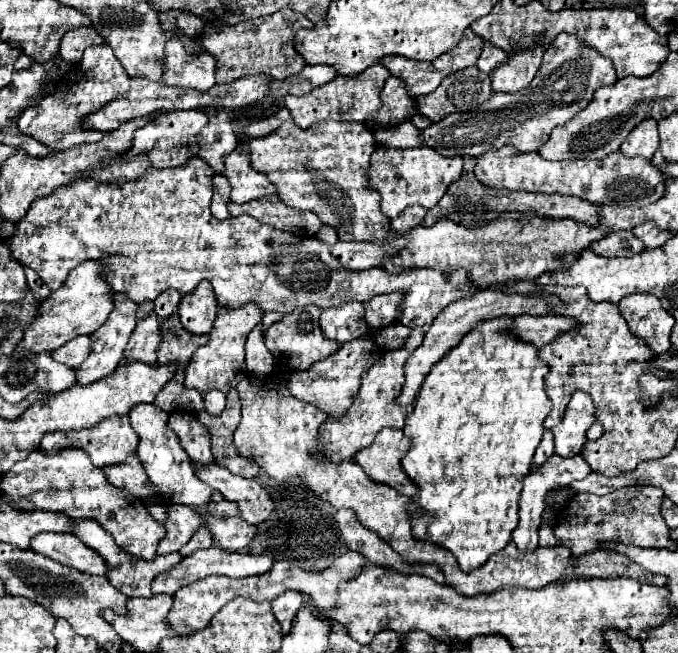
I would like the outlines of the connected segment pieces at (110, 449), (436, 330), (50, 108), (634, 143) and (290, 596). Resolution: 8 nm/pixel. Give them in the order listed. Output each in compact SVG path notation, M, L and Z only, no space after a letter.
M119 416L119 418L107 418L103 422L99 422L97 426L89 428L89 430L81 430L81 432L47 432L43 436L43 442L39 446L39 452L47 454L47 456L55 456L63 450L69 450L69 448L81 448L89 454L91 462L95 466L107 466L107 464L121 464L127 460L129 454L135 452L137 448L137 434L135 430L131 428L129 424L129 418L127 416Z
M485 288L485 290L477 290L473 296L457 300L453 304L449 304L443 314L439 314L435 318L435 322L431 324L429 332L423 338L423 344L413 350L413 354L407 358L405 362L405 384L401 388L401 394L395 398L397 404L407 406L413 404L417 400L417 392L421 388L423 378L429 374L431 366L443 358L453 346L457 346L461 342L461 338L475 328L477 322L481 320L491 320L491 318L499 318L503 316L521 316L521 314L531 314L531 316L545 316L551 314L557 306L561 304L561 300L555 294L547 294L547 292L531 292L531 294L519 294L519 292L503 292L503 290L495 290L495 288Z
M107 44L99 46L89 46L83 54L83 60L79 62L79 70L73 82L65 82L63 88L59 88L55 94L47 96L39 106L29 106L21 118L19 118L19 130L23 134L29 134L37 138L39 142L55 148L55 150L69 150L77 144L87 144L87 142L99 142L99 138L109 136L109 132L101 130L89 130L83 128L83 120L107 106L107 102L115 100L117 96L127 94L131 84L131 78L123 70L121 62L115 58L113 50Z
M647 118L631 130L631 134L625 138L625 142L621 144L619 150L625 156L643 156L643 158L651 160L657 148L659 148L657 122L653 118Z
M287 590L285 594L281 594L281 598L275 598L271 604L273 604L273 612L281 624L281 632L289 634L291 622L295 618L297 610L303 606L303 596L295 590Z

